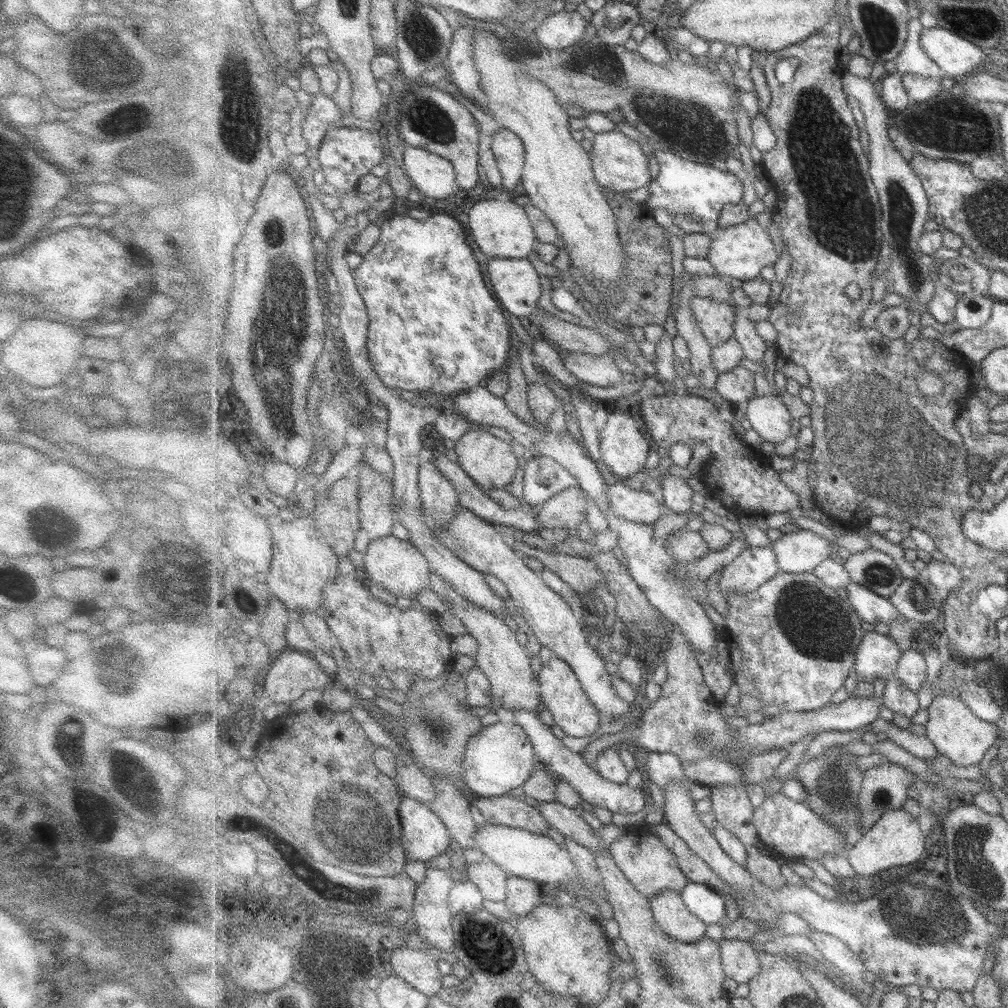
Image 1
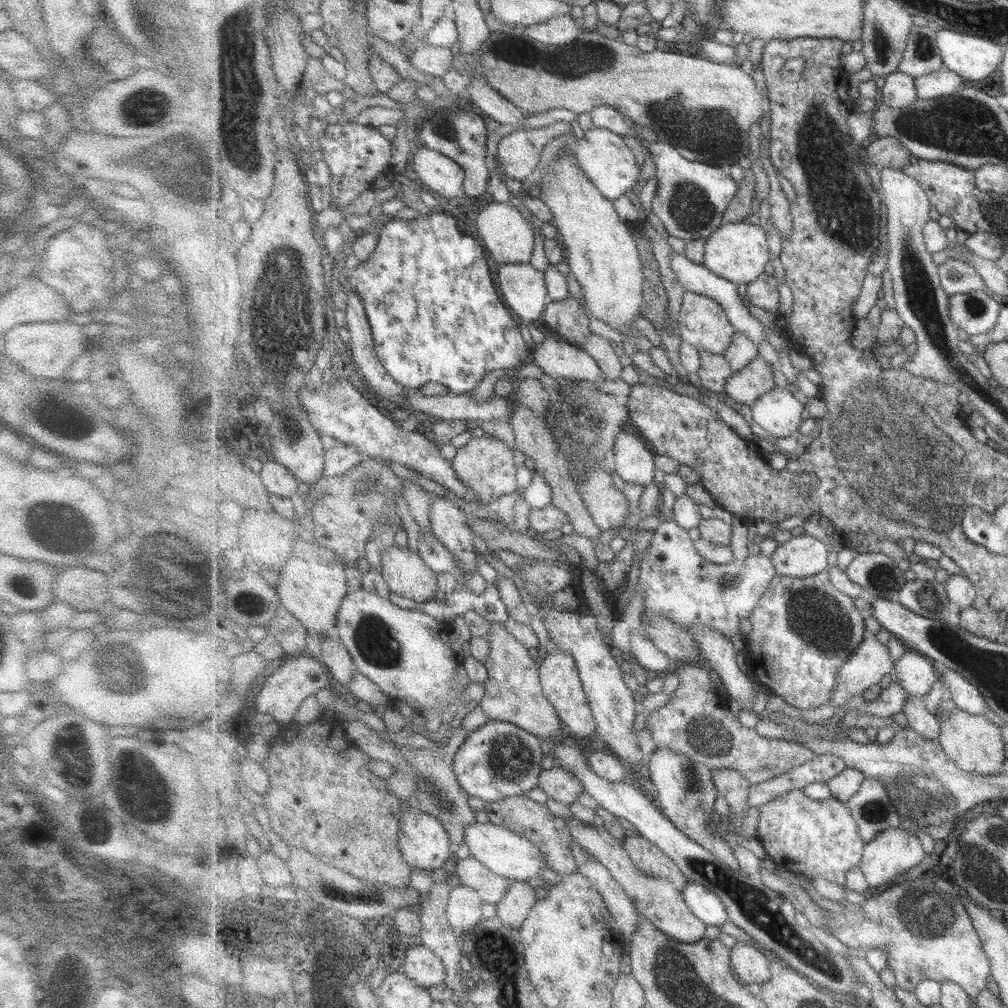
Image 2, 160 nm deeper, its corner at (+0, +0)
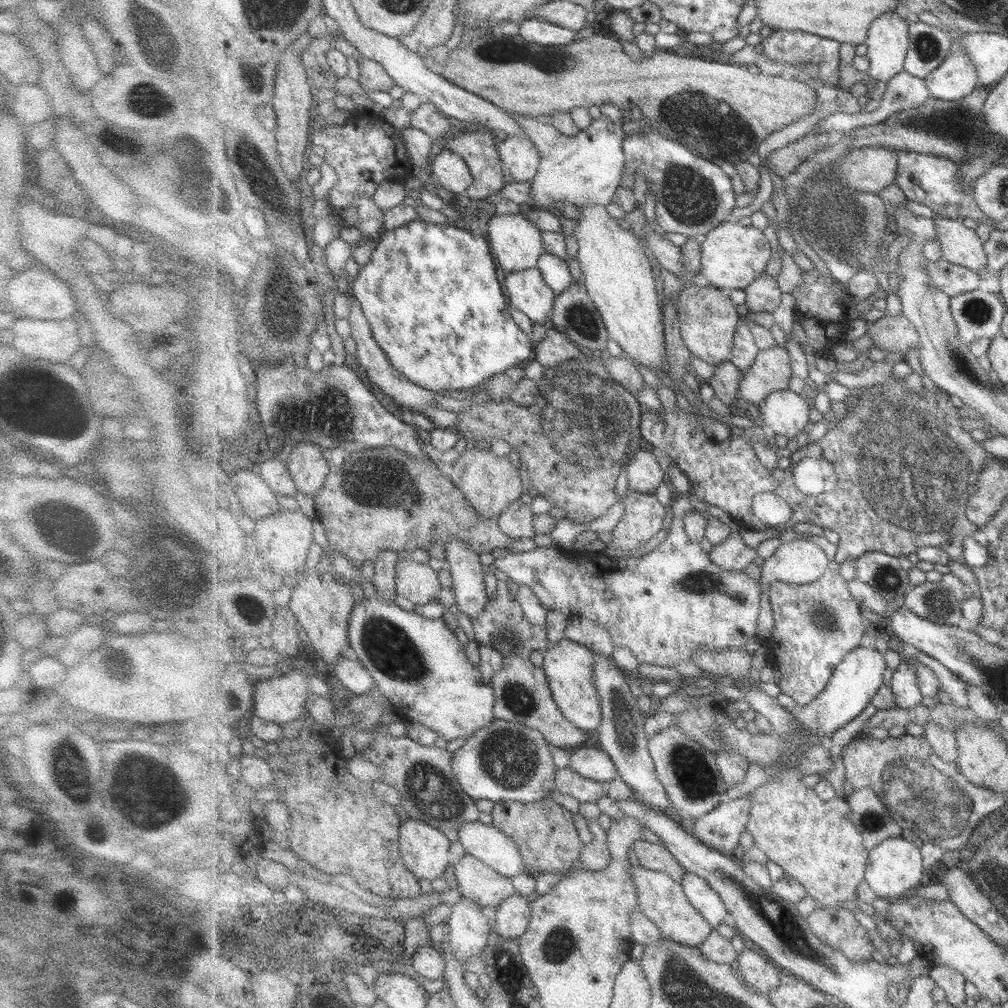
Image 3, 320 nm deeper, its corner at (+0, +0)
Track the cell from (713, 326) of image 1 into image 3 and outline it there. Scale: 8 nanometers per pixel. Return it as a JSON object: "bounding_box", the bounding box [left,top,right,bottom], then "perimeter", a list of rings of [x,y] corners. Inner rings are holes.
{"bounding_box":[679,283,743,365],"perimeter":[[[693,283],[685,284],[679,296],[680,329],[682,330],[682,337],[687,348],[694,356],[712,365],[731,360],[734,349],[734,336],[738,326],[743,322],[743,312],[740,311],[741,307],[736,305],[732,298],[728,297],[728,292],[711,286],[699,288],[699,286]]]}

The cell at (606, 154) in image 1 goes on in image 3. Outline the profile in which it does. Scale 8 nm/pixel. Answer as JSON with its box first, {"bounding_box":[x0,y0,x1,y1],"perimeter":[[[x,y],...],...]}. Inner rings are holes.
{"bounding_box":[514,115,626,212],"perimeter":[[[514,115],[524,128],[526,136],[538,147],[541,162],[532,180],[528,208],[542,208],[555,212],[559,202],[575,204],[611,204],[617,189],[621,187],[626,170],[626,154],[623,123],[610,121],[606,116],[596,118],[589,128],[574,136],[566,136],[541,118],[531,115]]]}

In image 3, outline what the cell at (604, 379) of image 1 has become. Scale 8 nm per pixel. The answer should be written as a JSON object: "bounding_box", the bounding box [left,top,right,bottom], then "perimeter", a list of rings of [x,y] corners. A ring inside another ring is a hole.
{"bounding_box":[535,327,583,369],"perimeter":[[[551,327],[546,337],[536,345],[535,359],[547,369],[579,357],[583,355],[575,343],[566,334]]]}

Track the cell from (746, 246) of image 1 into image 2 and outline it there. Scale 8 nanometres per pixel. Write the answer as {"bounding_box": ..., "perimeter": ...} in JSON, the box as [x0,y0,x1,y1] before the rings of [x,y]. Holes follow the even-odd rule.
{"bounding_box":[704,221,772,285],"perimeter":[[[747,221],[725,222],[721,229],[706,240],[704,265],[717,276],[738,285],[748,285],[757,280],[765,272],[765,266],[770,260],[772,259],[767,247],[767,234],[759,225]]]}

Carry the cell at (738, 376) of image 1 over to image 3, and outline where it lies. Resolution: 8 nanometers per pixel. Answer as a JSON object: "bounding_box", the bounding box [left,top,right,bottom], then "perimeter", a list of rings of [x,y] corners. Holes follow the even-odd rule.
{"bounding_box":[740,347,794,405],"perimeter":[[[787,347],[760,351],[753,366],[746,370],[740,384],[742,404],[758,405],[775,391],[787,390],[794,376],[792,358]]]}

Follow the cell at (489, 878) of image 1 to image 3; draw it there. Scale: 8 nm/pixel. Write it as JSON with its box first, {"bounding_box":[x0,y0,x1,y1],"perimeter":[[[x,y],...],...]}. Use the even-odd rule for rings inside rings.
{"bounding_box":[454,854,518,910],"perimeter":[[[470,854],[454,861],[454,874],[462,897],[472,898],[481,908],[496,910],[507,898],[518,894],[511,878]]]}

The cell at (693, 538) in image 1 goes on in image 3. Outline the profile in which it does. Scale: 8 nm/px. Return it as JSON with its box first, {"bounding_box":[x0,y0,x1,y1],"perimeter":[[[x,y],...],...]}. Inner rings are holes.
{"bounding_box":[709,535,758,573],"perimeter":[[[740,535],[726,538],[725,542],[719,546],[713,545],[709,554],[711,560],[717,563],[722,570],[739,573],[743,573],[745,568],[758,556],[757,549],[747,547]]]}

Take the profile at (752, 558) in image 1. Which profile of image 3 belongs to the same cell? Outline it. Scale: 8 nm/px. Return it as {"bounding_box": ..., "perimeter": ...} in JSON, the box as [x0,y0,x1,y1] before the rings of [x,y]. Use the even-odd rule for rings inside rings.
{"bounding_box":[493,517,763,669],"perimeter":[[[683,517],[674,518],[671,522],[668,536],[662,543],[659,543],[651,551],[644,554],[642,557],[609,557],[601,556],[599,560],[592,555],[590,560],[575,560],[572,553],[562,552],[555,546],[550,547],[535,547],[530,551],[508,551],[502,558],[495,560],[493,569],[497,569],[504,573],[513,581],[516,586],[529,586],[533,592],[542,601],[542,605],[548,610],[559,611],[568,617],[578,615],[589,620],[593,624],[600,624],[604,626],[613,638],[616,646],[625,646],[635,656],[636,660],[641,664],[655,664],[655,666],[667,666],[672,669],[672,666],[678,664],[685,664],[692,660],[692,654],[700,650],[725,650],[733,649],[734,647],[747,646],[747,642],[756,637],[757,634],[757,618],[759,618],[759,610],[761,610],[761,591],[763,591],[762,584],[757,585],[755,580],[752,580],[747,574],[739,573],[737,571],[722,570],[717,563],[711,560],[710,554],[701,549],[700,543],[695,543],[690,535],[687,534],[685,521]]]}

